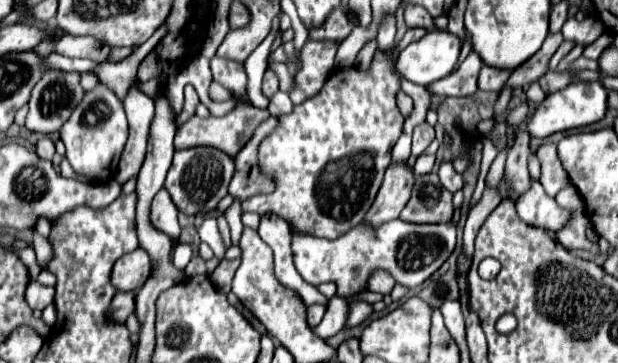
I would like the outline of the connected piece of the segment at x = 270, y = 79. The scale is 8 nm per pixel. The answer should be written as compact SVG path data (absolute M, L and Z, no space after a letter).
M266 70L266 76L264 76L264 84L262 84L262 90L264 90L264 94L266 96L272 96L272 94L276 94L278 92L278 76L276 76L276 72L274 70Z

